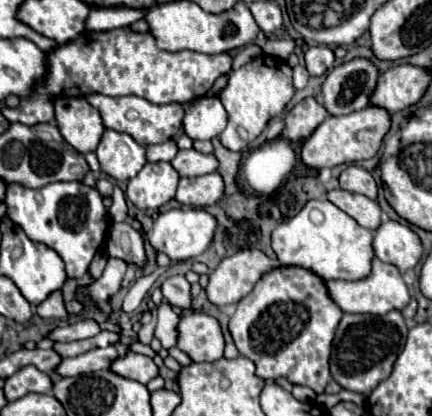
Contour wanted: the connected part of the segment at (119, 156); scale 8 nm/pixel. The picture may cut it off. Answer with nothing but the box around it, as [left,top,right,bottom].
[95,130,147,182]

